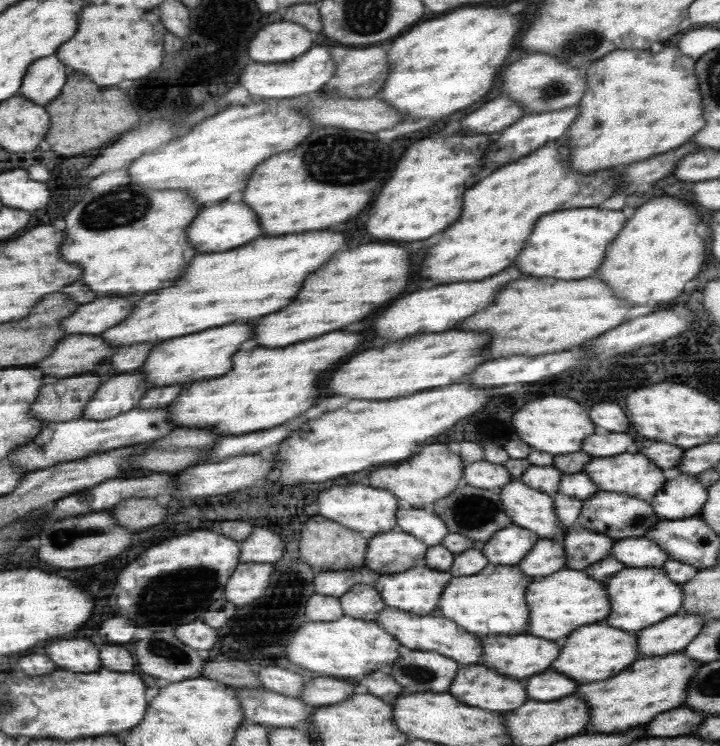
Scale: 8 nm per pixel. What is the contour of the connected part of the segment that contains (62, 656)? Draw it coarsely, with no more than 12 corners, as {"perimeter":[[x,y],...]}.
{"perimeter":[[84,638],[54,640],[46,656],[62,670],[96,672],[98,648]]}

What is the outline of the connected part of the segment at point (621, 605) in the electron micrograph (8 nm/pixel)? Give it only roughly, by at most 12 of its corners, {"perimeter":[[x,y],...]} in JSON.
{"perimeter":[[624,568],[606,582],[626,632],[682,612],[685,590],[662,568]]}

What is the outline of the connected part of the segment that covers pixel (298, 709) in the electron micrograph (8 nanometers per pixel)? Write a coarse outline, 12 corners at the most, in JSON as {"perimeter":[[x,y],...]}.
{"perimeter":[[238,688],[249,723],[296,728],[306,718],[298,697]]}

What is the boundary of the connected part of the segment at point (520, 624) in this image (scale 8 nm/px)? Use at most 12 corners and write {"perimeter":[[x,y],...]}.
{"perimeter":[[518,566],[450,580],[442,616],[466,632],[526,634]]}

